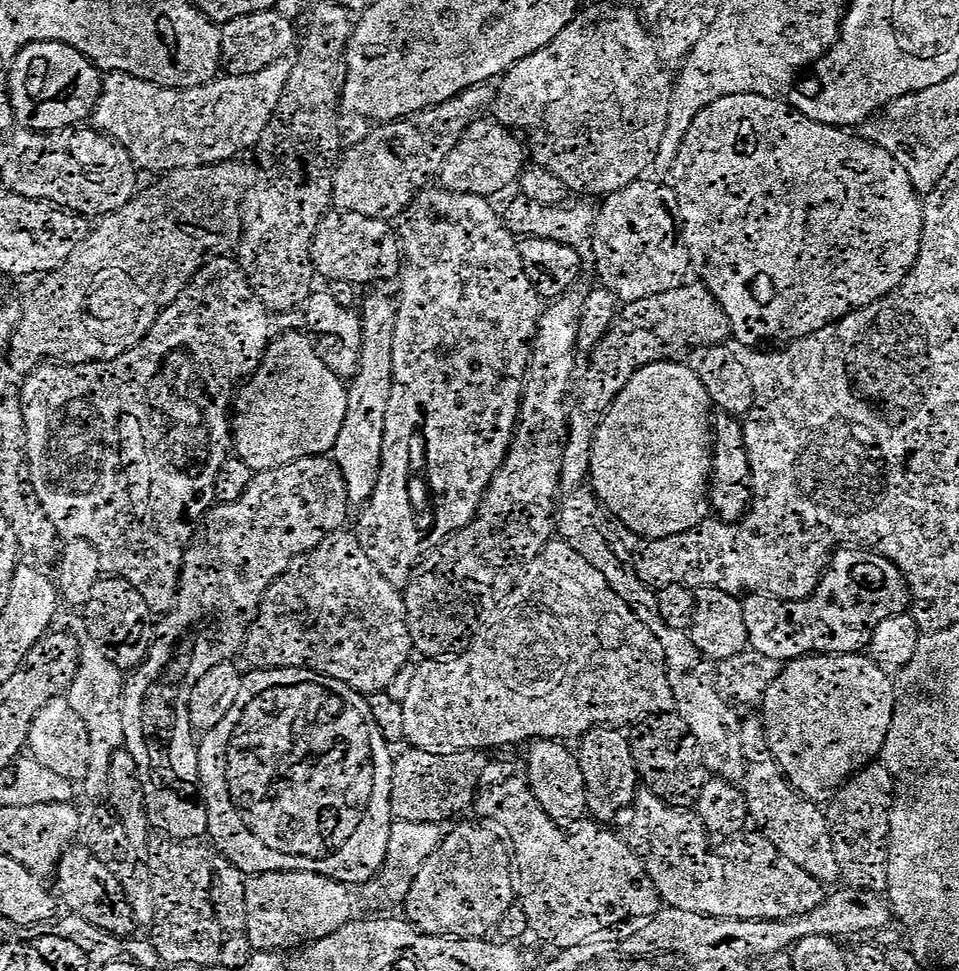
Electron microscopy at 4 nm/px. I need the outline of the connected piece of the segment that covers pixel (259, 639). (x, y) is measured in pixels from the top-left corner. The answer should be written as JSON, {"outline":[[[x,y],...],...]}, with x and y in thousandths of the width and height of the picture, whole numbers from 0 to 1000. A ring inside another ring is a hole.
{"outline":[[[363,546],[346,549],[283,601],[271,620],[266,641],[259,648],[257,673],[264,689],[290,688],[290,645],[317,645],[317,688],[357,702],[368,714],[387,715],[410,708],[408,704],[432,676],[421,615],[418,607],[413,607],[414,602],[394,587],[376,553],[371,552],[366,552]]]}

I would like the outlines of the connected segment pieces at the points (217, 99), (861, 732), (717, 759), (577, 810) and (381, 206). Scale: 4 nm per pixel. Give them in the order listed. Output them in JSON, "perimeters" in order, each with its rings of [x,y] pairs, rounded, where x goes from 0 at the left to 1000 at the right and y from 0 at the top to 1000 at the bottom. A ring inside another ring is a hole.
{"perimeters":[[[[298,57],[290,60],[290,64],[277,68],[277,72],[269,72],[269,76],[235,77],[205,91],[171,91],[130,74],[114,74],[107,79],[104,89],[98,128],[109,140],[122,144],[136,159],[143,174],[149,176],[151,173],[162,179],[174,179],[187,173],[233,169],[235,165],[249,162],[253,152],[263,154],[271,147],[273,134],[277,134],[286,113],[290,113],[294,93],[298,93],[298,84],[302,84],[302,76],[308,67],[308,61]]],[[[848,674],[823,680],[795,722],[803,772],[827,812],[844,822],[855,822],[858,816],[867,817],[877,811],[904,788],[901,787],[904,783],[912,779],[914,782],[921,775],[933,726],[931,697],[921,692],[904,674]]],[[[626,577],[626,581],[618,581],[618,584],[632,595],[636,606],[657,624],[658,630],[682,653],[682,657],[689,661],[691,674],[694,676],[696,702],[699,704],[700,715],[703,716],[703,732],[724,756],[735,794],[741,800],[756,804],[759,799],[763,799],[763,783],[772,783],[772,801],[777,800],[773,779],[772,734],[769,728],[749,714],[748,681],[728,668],[721,652],[704,650],[691,640],[690,632],[687,631],[685,609],[679,602],[667,599],[663,589],[654,581],[642,581],[642,577]]],[[[556,762],[552,770],[555,771],[551,774],[548,802],[565,834],[569,834],[569,838],[574,838],[578,848],[585,851],[596,851],[608,846],[614,839],[614,835],[611,801],[607,801],[604,778],[597,771],[595,774],[592,771],[595,769],[591,765],[582,762]],[[600,844],[605,846],[600,847]]],[[[496,93],[483,95],[480,99],[469,101],[443,115],[435,115],[429,122],[397,127],[385,140],[380,140],[367,153],[360,156],[352,166],[350,183],[346,186],[346,208],[356,218],[382,220],[382,225],[394,225],[406,229],[420,223],[430,211],[431,206],[458,182],[469,154],[478,150],[482,138],[502,118],[501,98]]]]}

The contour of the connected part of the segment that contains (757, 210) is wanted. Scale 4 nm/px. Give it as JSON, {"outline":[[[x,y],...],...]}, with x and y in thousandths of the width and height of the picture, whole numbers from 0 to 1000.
{"outline":[[[765,97],[740,105],[740,109],[736,109],[724,122],[724,126],[719,126],[719,134],[715,134],[715,142],[711,142],[707,163],[699,178],[707,204],[709,239],[713,242],[713,252],[717,255],[722,271],[721,279],[725,283],[727,280],[730,283],[727,284],[729,291],[745,303],[757,323],[762,345],[765,350],[767,346],[772,354],[788,354],[791,350],[835,350],[871,330],[885,325],[894,317],[918,308],[925,301],[931,301],[951,277],[955,260],[959,256],[959,238],[964,232],[961,206],[949,187],[949,179],[945,179],[943,172],[926,158],[921,148],[910,148],[888,134],[849,126],[826,110],[825,106],[818,104],[816,107],[809,102],[790,97]]]}

